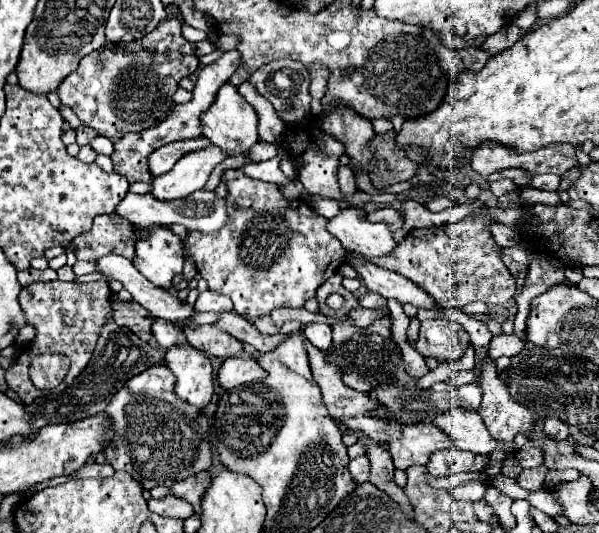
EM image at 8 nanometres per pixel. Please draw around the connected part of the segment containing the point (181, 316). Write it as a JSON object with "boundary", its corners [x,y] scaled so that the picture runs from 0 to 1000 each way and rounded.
{"boundary":[[[170,480],[170,488],[160,488],[160,503],[174,518],[197,525],[220,552],[224,567],[240,574],[257,597],[294,604],[311,600],[324,589],[324,582],[314,570],[304,570],[294,552],[257,540],[257,533],[247,529],[207,480]]]}

